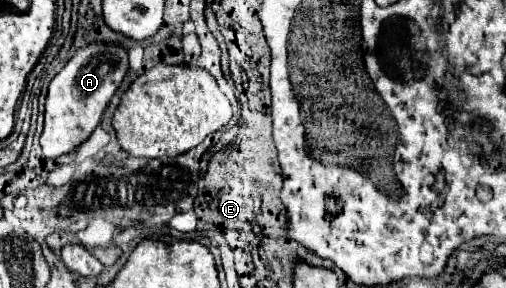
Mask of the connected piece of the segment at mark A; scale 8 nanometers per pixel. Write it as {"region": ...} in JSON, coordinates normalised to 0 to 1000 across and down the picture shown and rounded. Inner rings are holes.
{"region":[[[178,153],[158,167],[138,215],[107,264],[95,299],[91,389],[87,389],[87,458],[79,472],[83,535],[91,549],[115,549],[150,521],[182,458],[186,403],[202,403],[221,326],[233,313],[241,271],[253,250],[253,181],[241,160],[190,160]]]}

